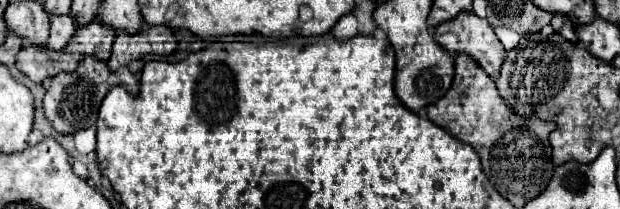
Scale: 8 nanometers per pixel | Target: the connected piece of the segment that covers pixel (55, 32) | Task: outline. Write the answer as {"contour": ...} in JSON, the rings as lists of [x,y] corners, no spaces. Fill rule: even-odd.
{"contour":[[[51,16],[51,34],[47,46],[53,50],[61,50],[71,40],[75,30],[77,24],[75,20],[71,20],[71,16]]]}

